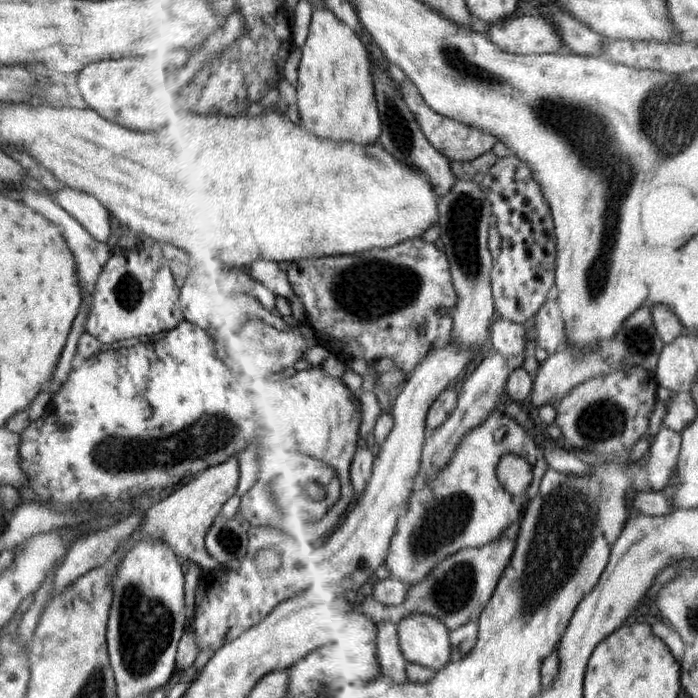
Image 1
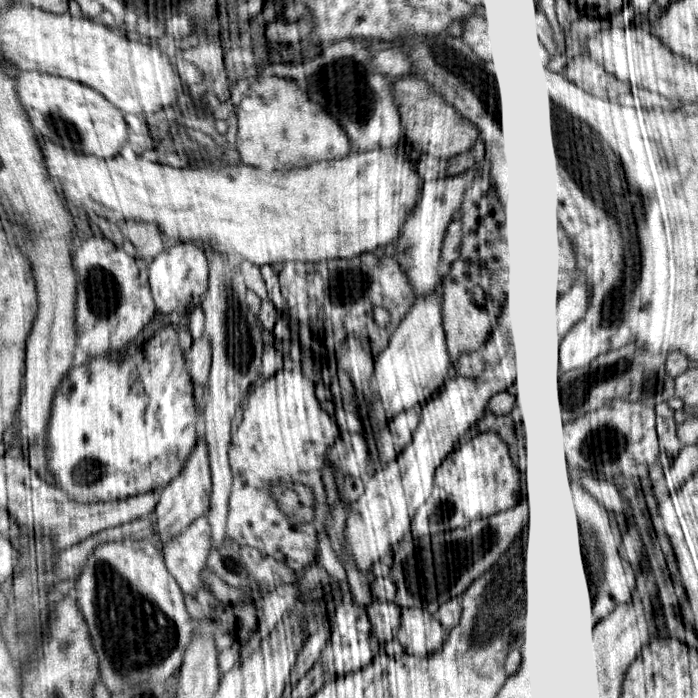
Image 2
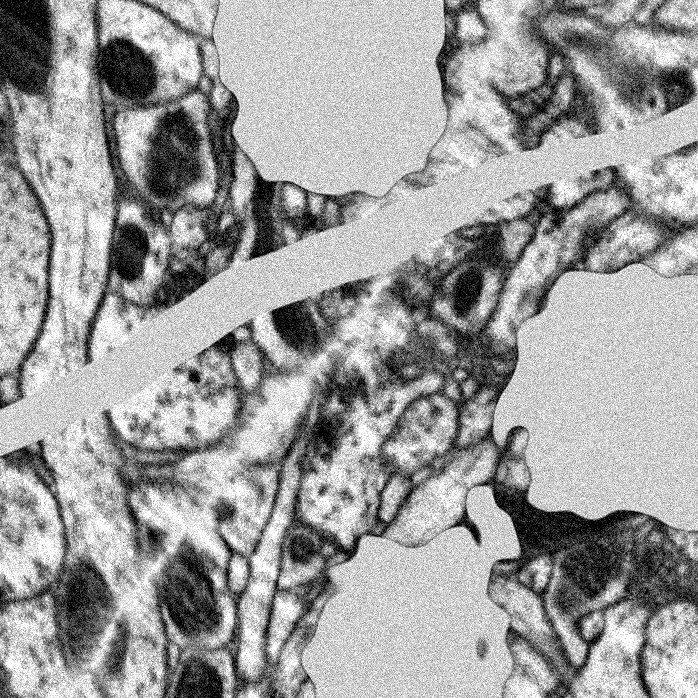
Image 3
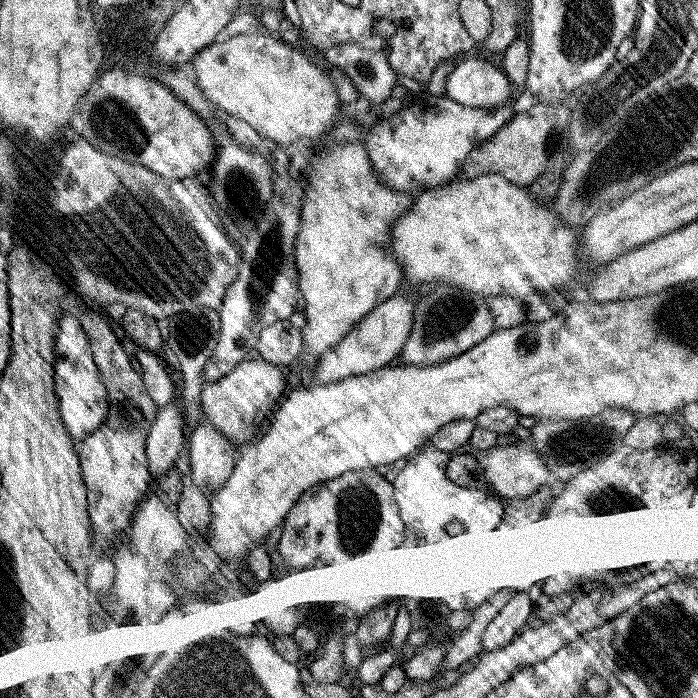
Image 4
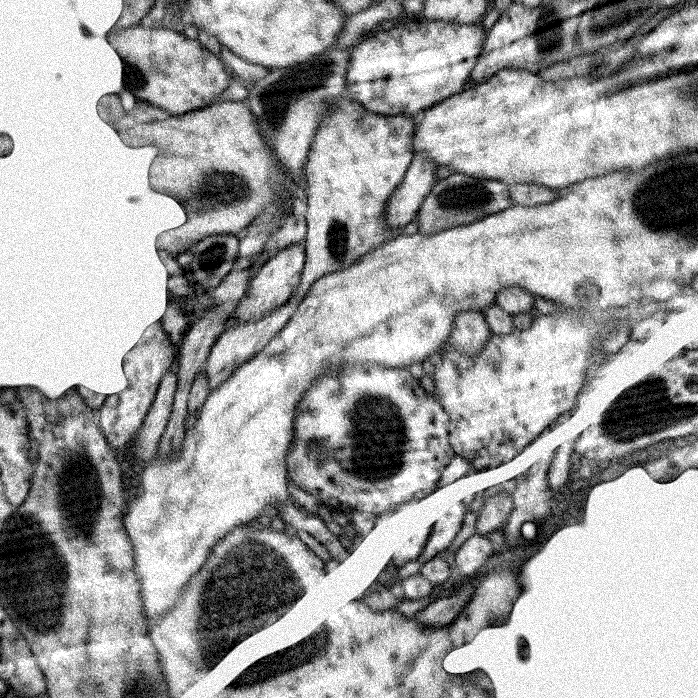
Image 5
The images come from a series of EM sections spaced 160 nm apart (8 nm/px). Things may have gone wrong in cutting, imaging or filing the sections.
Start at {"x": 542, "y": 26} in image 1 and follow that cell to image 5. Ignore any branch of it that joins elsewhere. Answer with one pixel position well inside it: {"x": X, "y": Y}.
{"x": 454, "y": 1}

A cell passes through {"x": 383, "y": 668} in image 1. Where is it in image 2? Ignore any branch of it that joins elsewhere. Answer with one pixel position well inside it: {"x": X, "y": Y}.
{"x": 384, "y": 618}

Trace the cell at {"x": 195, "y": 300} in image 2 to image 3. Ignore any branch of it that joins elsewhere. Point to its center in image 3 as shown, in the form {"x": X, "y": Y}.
{"x": 189, "y": 229}

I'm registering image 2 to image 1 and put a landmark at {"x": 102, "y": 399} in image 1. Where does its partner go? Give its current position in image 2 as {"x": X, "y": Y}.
{"x": 74, "y": 424}

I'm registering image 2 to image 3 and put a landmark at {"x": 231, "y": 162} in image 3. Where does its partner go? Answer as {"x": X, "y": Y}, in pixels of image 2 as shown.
{"x": 192, "y": 223}

